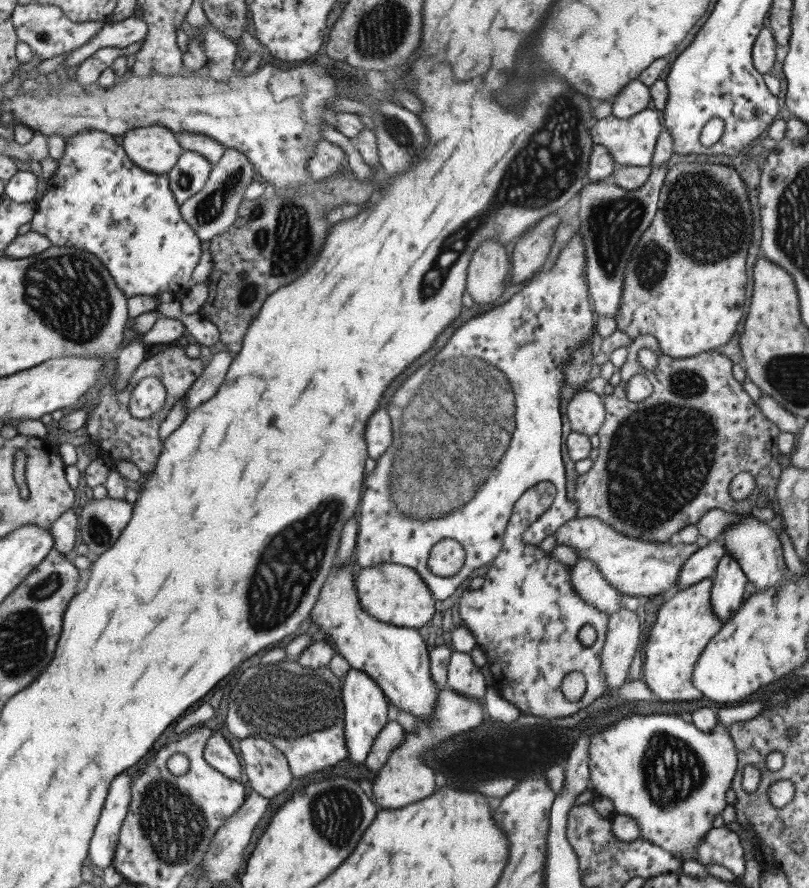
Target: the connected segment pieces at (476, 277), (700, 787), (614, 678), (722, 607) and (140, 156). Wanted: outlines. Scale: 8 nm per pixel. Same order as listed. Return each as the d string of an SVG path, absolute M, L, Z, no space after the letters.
M482 240L477 245L477 249L471 253L471 259L467 265L467 276L465 279L465 289L476 304L490 304L492 301L501 297L501 293L505 292L505 280L507 272L510 268L509 260L507 260L507 252L505 247L496 240Z
M631 714L630 718L619 718L619 721L614 725L607 726L604 730L599 730L590 740L589 750L587 750L588 765L588 781L589 788L594 796L605 796L611 800L613 804L613 812L633 817L639 825L639 838L649 841L649 843L661 847L663 851L669 851L674 856L677 856L681 861L693 859L695 860L695 845L697 841L707 834L711 829L711 820L715 814L720 814L725 808L725 792L730 788L732 776L736 771L737 754L731 736L728 734L727 727L724 728L718 724L710 732L701 732L695 728L693 724L689 724L681 720L679 716L663 715L661 717L651 714Z
M617 607L607 620L605 640L600 652L602 672L607 689L625 684L629 664L636 648L643 642L635 611Z
M724 554L719 558L712 576L710 590L711 610L721 623L729 620L743 602L743 590L747 586L747 577L734 558Z
M159 124L127 130L120 146L135 167L155 175L166 175L182 152L174 134Z

